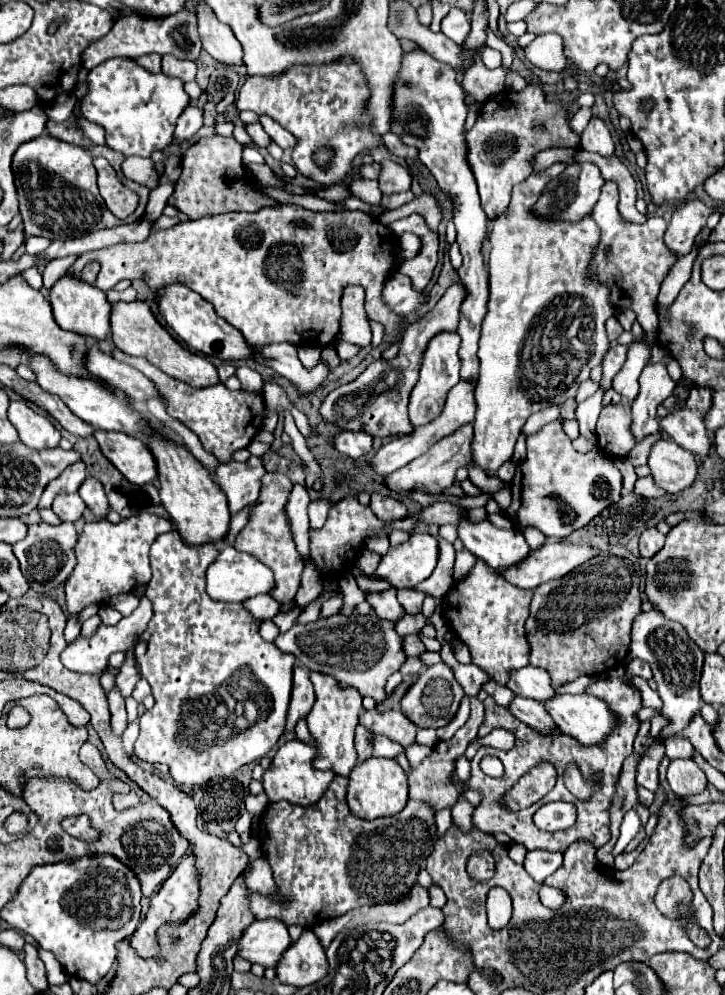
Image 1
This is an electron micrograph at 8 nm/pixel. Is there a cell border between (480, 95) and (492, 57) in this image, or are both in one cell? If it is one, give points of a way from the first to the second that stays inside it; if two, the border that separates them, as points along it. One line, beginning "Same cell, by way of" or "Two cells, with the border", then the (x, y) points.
Two cells, with the border (479, 57), (482, 59), (484, 66), (486, 66), (486, 68), (489, 68), (489, 70), (495, 70), (496, 68), (499, 68), (503, 65)

